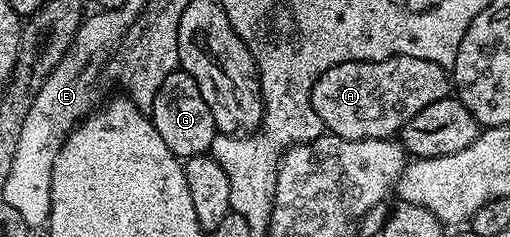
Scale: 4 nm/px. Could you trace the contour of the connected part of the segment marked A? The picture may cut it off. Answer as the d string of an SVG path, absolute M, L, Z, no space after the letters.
M409 55L373 63L350 61L334 65L312 87L314 113L331 134L343 139L387 139L404 123L450 91L450 75L437 63Z

